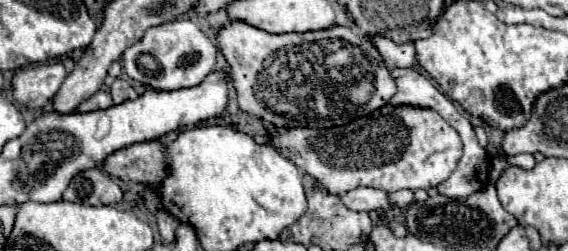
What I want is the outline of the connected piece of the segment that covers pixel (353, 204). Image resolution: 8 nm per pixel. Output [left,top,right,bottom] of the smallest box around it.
[341,187,391,211]

